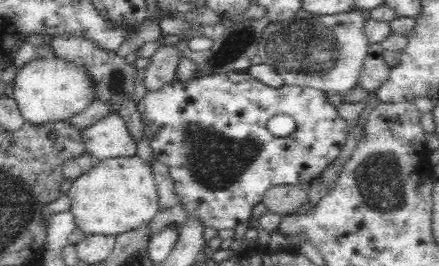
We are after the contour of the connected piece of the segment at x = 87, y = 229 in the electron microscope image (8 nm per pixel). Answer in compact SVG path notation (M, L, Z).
M139 156L112 157L99 160L93 169L75 179L67 194L71 199L70 212L73 214L77 228L85 234L101 234L116 236L148 223L159 211L159 196L154 175L149 164Z

